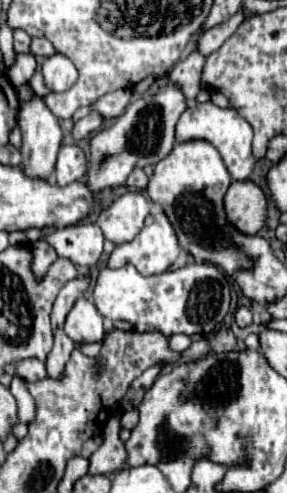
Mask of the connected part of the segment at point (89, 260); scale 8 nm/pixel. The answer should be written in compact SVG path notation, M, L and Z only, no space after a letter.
M77 223L77 225L55 229L51 233L29 229L27 237L29 241L39 241L39 239L47 241L51 247L55 247L59 257L69 259L81 267L97 265L105 241L99 225L95 223Z

